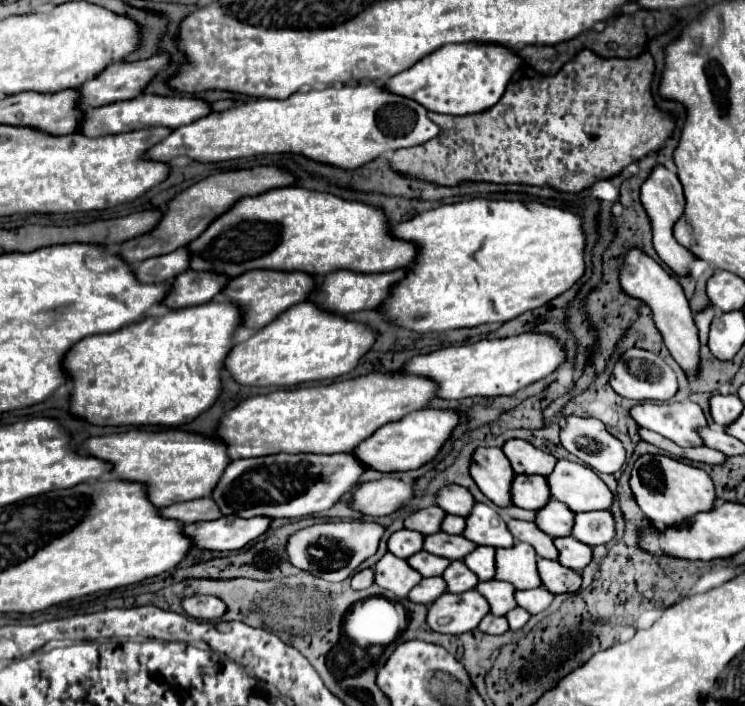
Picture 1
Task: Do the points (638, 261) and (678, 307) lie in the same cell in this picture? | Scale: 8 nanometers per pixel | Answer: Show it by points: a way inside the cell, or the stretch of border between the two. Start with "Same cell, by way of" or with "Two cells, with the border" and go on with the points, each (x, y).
Same cell, by way of (651, 287)

